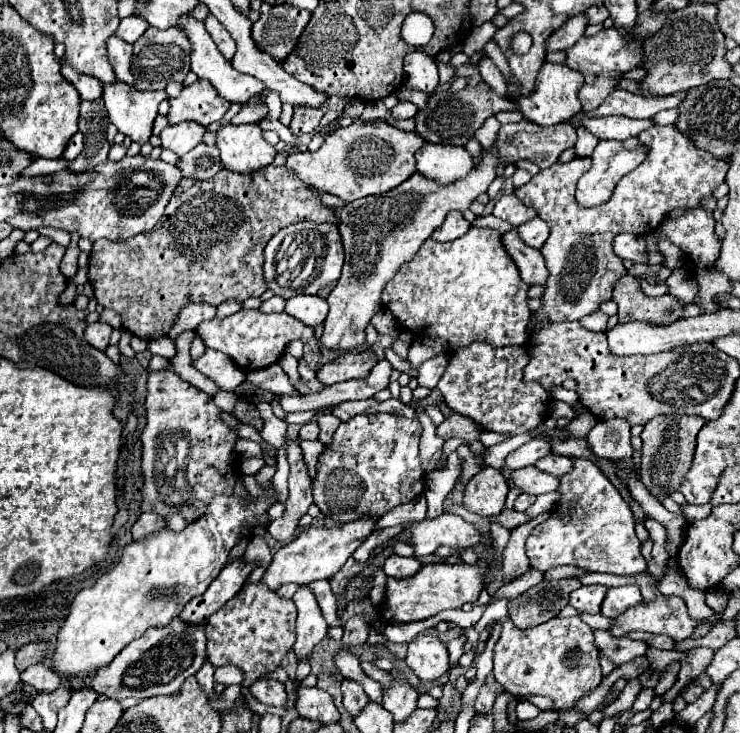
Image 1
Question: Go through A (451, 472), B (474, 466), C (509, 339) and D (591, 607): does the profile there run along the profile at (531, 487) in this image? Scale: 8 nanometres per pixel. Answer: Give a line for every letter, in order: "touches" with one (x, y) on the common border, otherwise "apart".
A: apart
B: apart
C: apart
D: apart

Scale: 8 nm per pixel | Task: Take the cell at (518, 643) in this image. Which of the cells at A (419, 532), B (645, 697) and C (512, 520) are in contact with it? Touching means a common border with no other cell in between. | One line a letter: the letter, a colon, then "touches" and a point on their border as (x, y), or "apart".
A: apart
B: apart
C: apart

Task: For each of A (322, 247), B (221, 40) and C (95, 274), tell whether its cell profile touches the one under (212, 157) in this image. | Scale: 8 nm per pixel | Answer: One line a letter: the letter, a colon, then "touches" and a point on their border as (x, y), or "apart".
A: apart
B: apart
C: touches (200, 179)

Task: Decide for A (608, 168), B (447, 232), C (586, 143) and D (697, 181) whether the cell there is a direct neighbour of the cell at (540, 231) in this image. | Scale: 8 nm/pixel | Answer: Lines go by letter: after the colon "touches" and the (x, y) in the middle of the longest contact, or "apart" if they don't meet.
A: apart
B: apart
C: apart
D: touches (548, 228)

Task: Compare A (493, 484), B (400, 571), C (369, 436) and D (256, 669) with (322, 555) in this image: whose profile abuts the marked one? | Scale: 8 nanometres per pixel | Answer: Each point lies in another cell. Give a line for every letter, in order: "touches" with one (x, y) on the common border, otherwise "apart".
A: apart
B: apart
C: touches (357, 519)
D: touches (267, 586)

